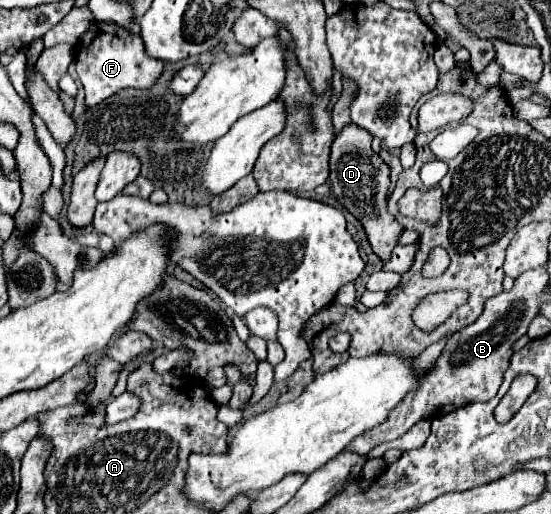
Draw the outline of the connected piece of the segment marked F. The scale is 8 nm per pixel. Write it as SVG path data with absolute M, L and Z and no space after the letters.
M93 23L89 31L81 35L81 41L77 45L75 65L77 65L77 75L85 89L87 107L93 107L127 87L149 89L163 73L163 63L159 63L157 59L147 59L139 35L113 23Z

